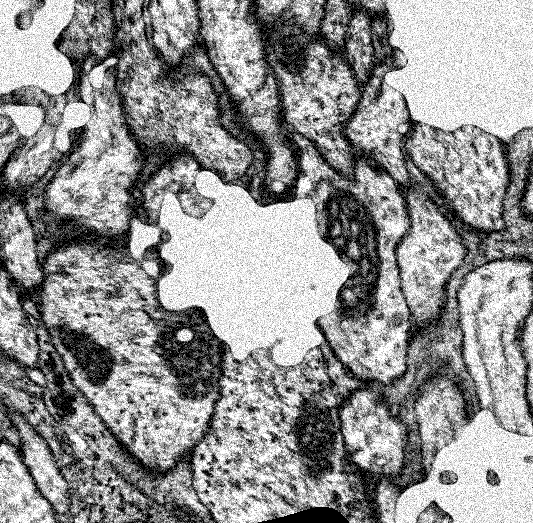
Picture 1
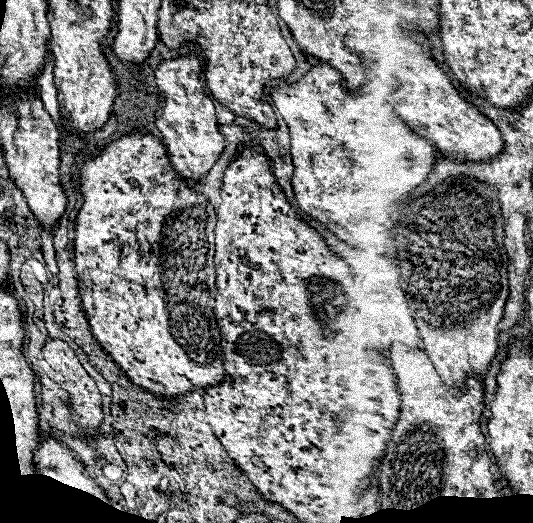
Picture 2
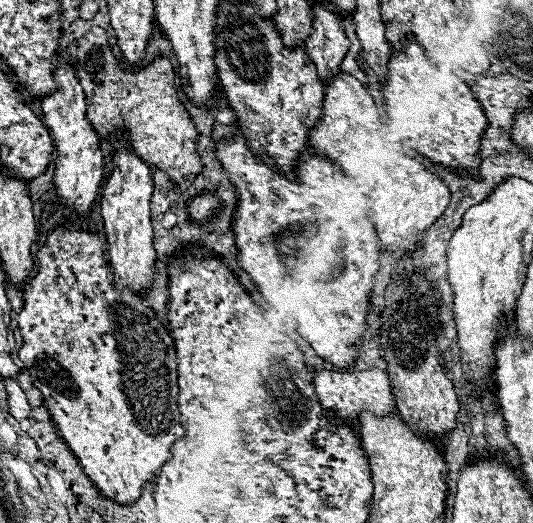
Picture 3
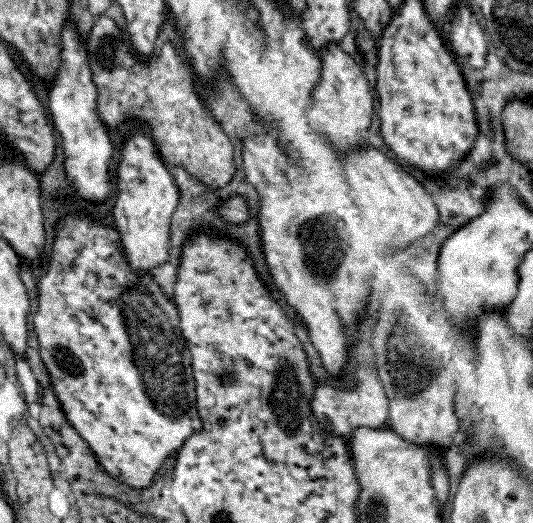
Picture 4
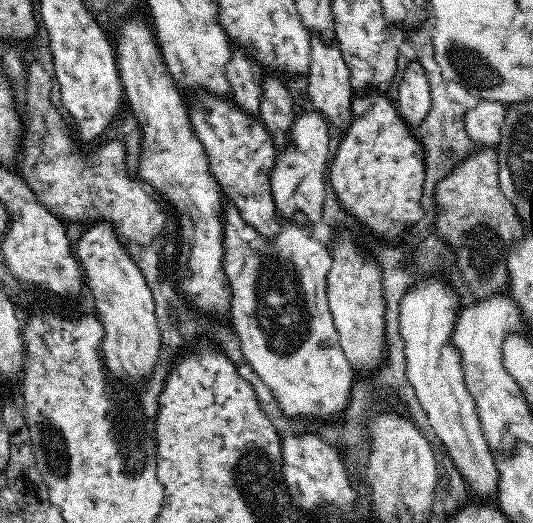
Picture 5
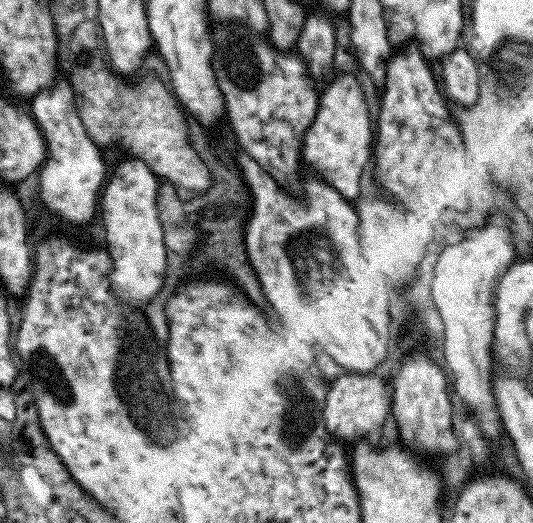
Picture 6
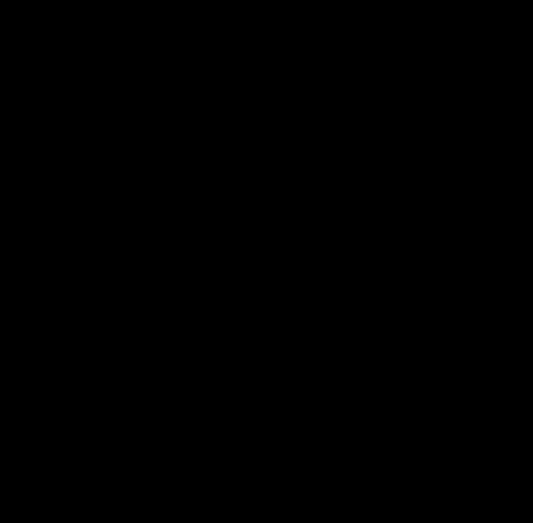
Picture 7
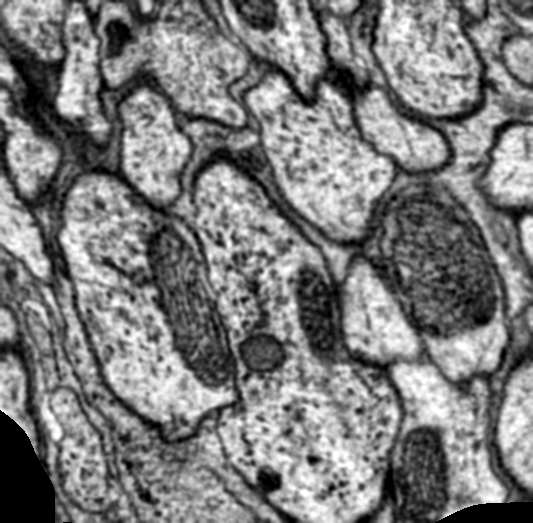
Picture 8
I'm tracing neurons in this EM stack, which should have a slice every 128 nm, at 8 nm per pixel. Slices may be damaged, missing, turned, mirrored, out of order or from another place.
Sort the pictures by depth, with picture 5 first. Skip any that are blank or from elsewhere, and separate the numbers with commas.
5, 1, 6, 3, 4, 8, 2

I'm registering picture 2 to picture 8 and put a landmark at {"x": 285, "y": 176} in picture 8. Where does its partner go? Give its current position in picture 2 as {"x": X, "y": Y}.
{"x": 311, "y": 189}

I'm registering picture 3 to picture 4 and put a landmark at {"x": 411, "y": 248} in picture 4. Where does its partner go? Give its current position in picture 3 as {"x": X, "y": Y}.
{"x": 429, "y": 224}

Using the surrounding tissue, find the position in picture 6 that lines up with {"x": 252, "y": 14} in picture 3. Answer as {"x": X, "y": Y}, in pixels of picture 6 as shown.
{"x": 242, "y": 16}

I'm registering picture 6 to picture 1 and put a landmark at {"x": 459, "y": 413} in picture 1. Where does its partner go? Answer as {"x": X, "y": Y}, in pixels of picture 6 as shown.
{"x": 434, "y": 397}

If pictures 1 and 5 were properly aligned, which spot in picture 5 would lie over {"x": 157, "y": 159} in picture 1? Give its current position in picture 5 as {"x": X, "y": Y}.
{"x": 81, "y": 218}

